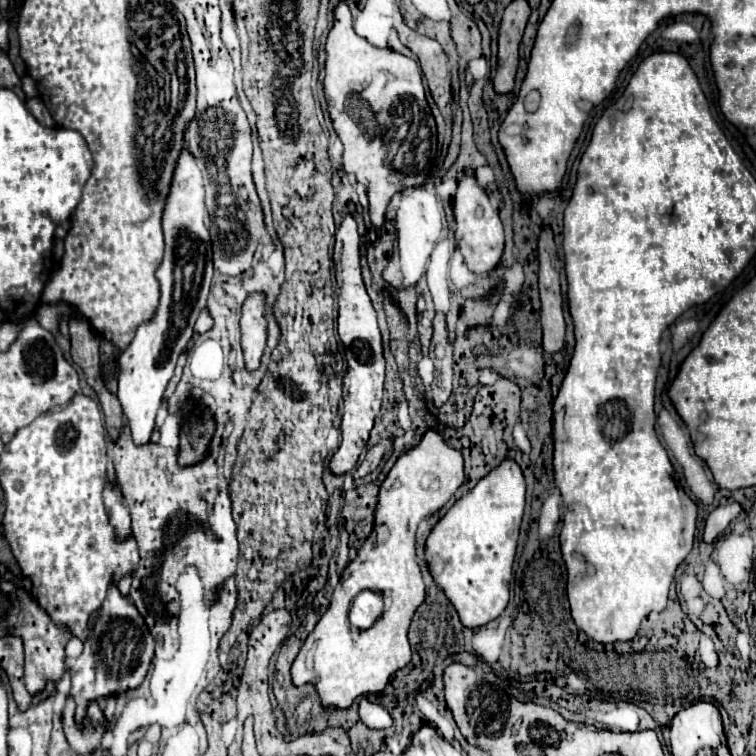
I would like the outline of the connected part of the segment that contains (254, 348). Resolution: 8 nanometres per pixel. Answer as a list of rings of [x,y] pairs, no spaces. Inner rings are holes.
[[[255,294],[247,298],[241,316],[241,346],[249,370],[255,370],[259,366],[261,354],[265,350],[265,340],[267,340],[267,322],[265,322],[263,296]]]

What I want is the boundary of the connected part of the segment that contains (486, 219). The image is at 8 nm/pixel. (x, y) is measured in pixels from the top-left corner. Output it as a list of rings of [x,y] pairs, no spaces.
[[[471,174],[461,176],[461,180],[457,184],[457,192],[453,196],[453,214],[455,214],[455,222],[457,222],[457,230],[455,230],[457,248],[461,250],[467,266],[475,274],[489,274],[491,270],[495,270],[495,266],[499,264],[501,254],[503,254],[503,224],[501,224],[499,214],[495,212],[489,196],[477,184],[475,176],[471,176]]]

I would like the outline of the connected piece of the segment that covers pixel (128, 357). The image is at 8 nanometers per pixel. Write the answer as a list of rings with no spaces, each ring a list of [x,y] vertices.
[[[183,148],[171,190],[167,196],[167,206],[163,212],[163,234],[165,234],[165,256],[157,268],[157,280],[161,288],[161,298],[157,312],[151,320],[137,328],[133,342],[123,350],[119,358],[119,400],[125,408],[125,416],[131,426],[135,444],[145,444],[151,438],[155,426],[155,414],[159,410],[163,392],[173,378],[177,358],[185,350],[193,336],[195,320],[205,308],[209,284],[213,276],[211,262],[211,240],[207,220],[209,214],[203,202],[203,176],[193,156]]]

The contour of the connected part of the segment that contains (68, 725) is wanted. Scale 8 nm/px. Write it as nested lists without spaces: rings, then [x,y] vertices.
[[[67,696],[65,710],[63,710],[63,730],[65,730],[69,746],[77,754],[89,754],[89,752],[97,750],[101,746],[101,736],[105,732],[105,716],[103,716],[99,704],[93,702],[89,706],[87,716],[79,728],[77,720],[75,720],[75,700],[71,696]]]

